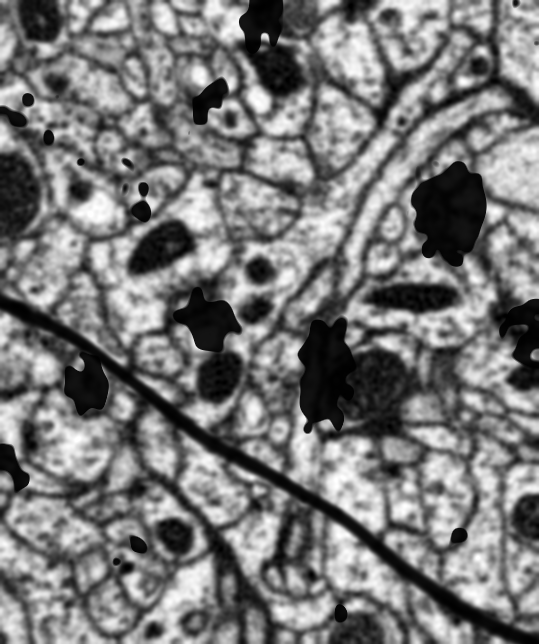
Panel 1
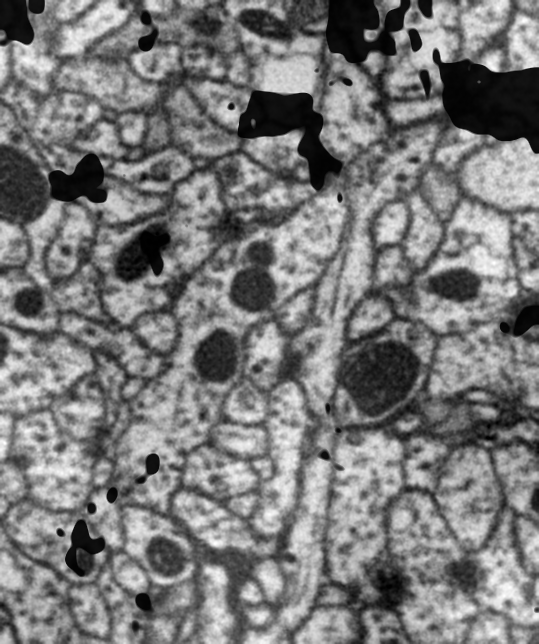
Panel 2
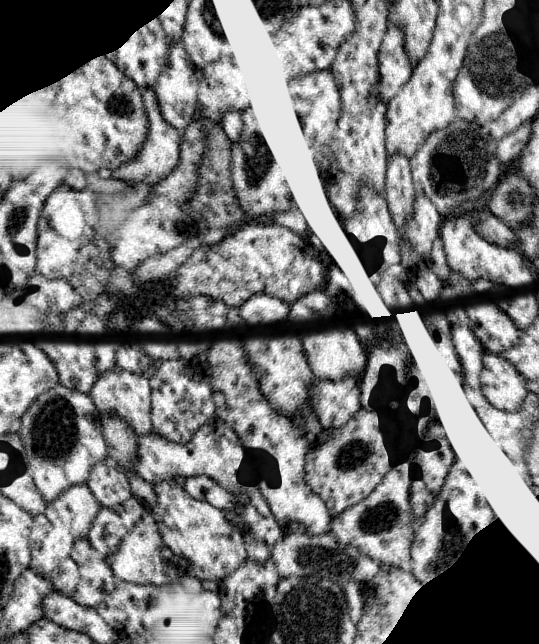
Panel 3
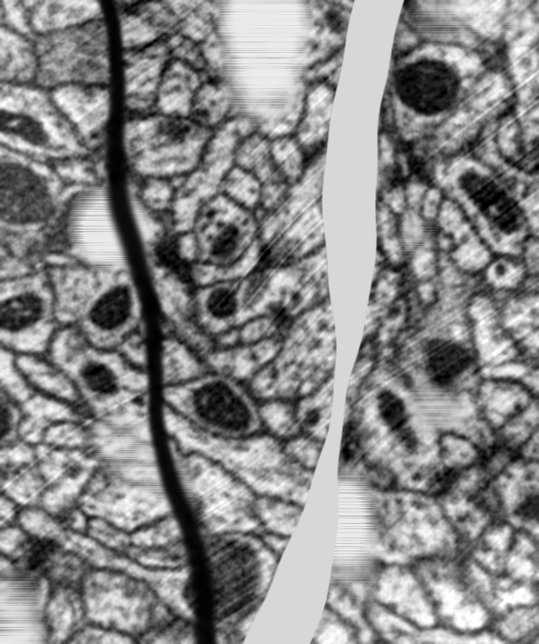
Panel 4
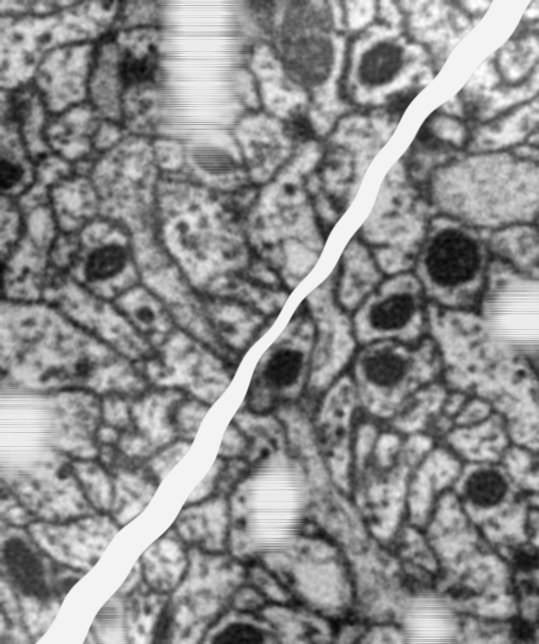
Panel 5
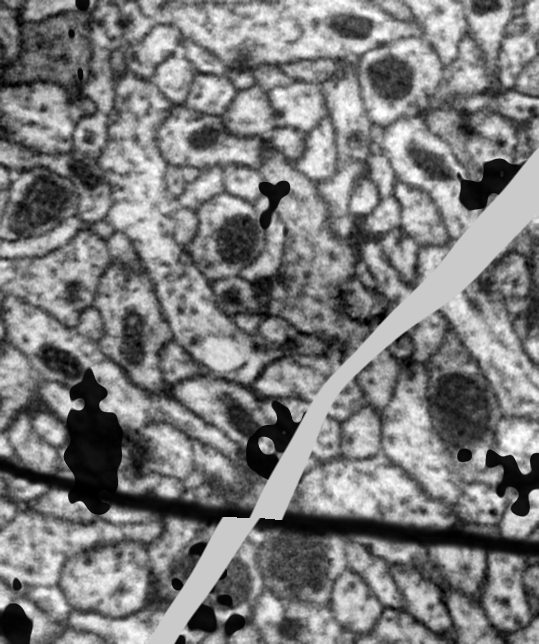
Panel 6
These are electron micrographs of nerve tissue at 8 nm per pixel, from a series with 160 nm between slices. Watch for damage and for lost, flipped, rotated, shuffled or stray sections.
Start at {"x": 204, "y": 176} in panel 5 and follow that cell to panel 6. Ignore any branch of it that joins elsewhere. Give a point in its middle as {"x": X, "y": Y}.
{"x": 232, "y": 234}

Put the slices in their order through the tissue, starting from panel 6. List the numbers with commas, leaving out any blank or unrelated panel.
6, 4, 3, 1, 2, 5

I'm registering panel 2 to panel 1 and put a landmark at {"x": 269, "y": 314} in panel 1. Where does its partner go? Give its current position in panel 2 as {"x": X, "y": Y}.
{"x": 267, "y": 299}

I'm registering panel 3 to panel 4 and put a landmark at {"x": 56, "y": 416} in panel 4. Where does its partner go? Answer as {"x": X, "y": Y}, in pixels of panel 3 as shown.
{"x": 490, "y": 402}

